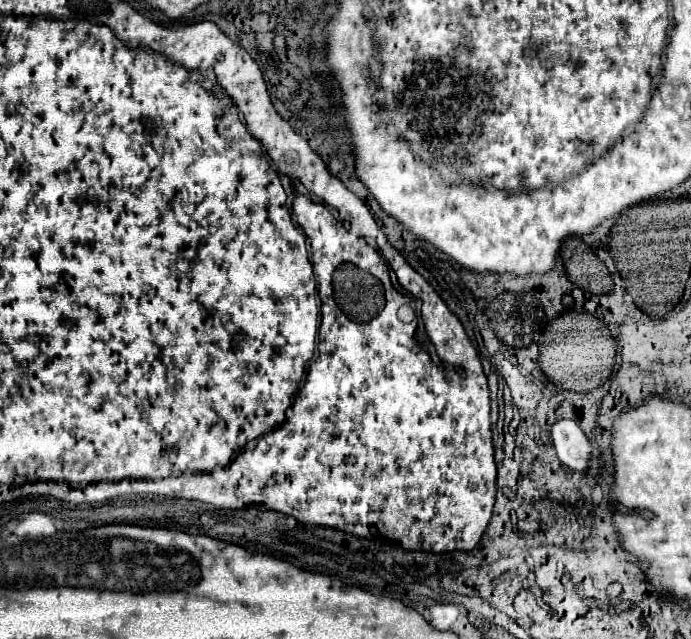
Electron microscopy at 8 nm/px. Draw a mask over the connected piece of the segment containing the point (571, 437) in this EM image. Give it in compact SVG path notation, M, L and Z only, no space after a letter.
M557 420L551 428L551 438L559 460L571 470L583 472L589 468L591 444L575 420Z

